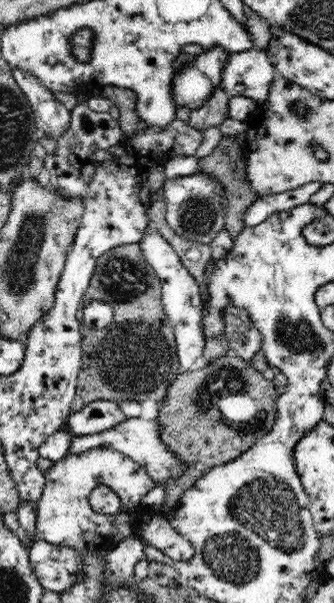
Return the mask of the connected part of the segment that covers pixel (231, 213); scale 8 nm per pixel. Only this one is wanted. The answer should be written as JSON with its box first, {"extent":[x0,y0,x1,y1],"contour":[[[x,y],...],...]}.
{"extent":[198,135,260,241],"contour":[[[223,135],[210,155],[198,159],[198,166],[200,166],[200,172],[214,176],[220,182],[220,186],[224,188],[224,196],[228,198],[228,205],[224,209],[225,227],[234,241],[237,235],[247,227],[244,223],[246,209],[252,205],[252,202],[260,198],[259,193],[251,188],[247,180],[244,147],[240,147],[236,140],[232,139],[232,136]]]}

